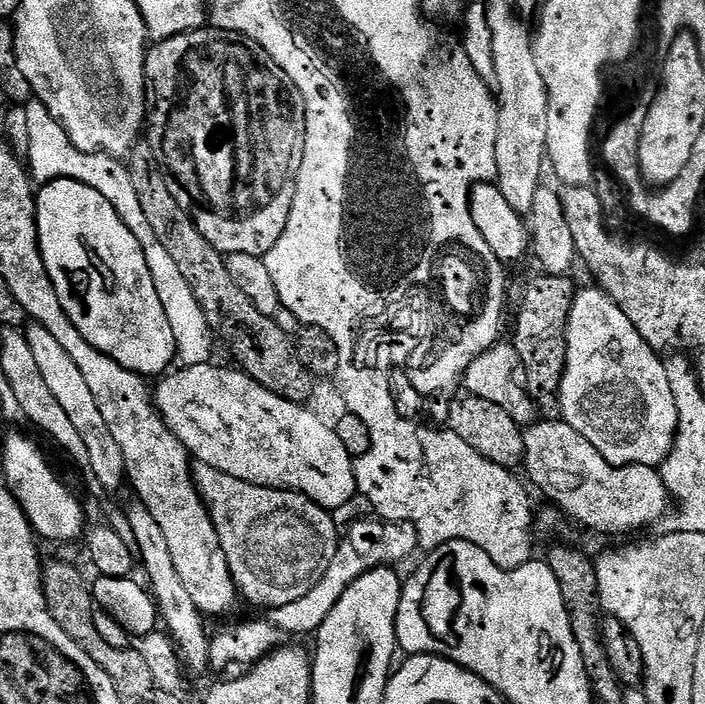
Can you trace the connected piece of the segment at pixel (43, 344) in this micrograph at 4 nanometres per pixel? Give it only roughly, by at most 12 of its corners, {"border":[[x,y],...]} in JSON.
{"border":[[23,329],[38,371],[78,429],[105,493],[125,487],[126,462],[70,354]]}

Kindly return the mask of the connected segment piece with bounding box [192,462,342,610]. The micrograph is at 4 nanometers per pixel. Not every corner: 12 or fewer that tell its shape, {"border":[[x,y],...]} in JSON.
{"border":[[193,463],[237,593],[281,608],[342,539],[301,492]]}

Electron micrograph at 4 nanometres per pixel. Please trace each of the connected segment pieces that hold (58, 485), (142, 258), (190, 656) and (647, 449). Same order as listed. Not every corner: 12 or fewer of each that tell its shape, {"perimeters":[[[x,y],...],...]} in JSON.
{"perimeters":[[[22,431],[4,476],[41,541],[85,535],[80,500]],[[98,190],[35,197],[42,262],[90,346],[167,373],[146,254]],[[124,513],[159,619],[189,673],[209,671],[210,632],[154,514]],[[599,287],[577,291],[564,423],[606,462],[676,441],[666,363]]]}

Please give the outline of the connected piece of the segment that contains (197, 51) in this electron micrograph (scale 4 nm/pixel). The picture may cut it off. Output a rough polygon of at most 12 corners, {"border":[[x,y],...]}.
{"border":[[258,42],[153,43],[146,143],[202,238],[265,256],[304,99]]}

